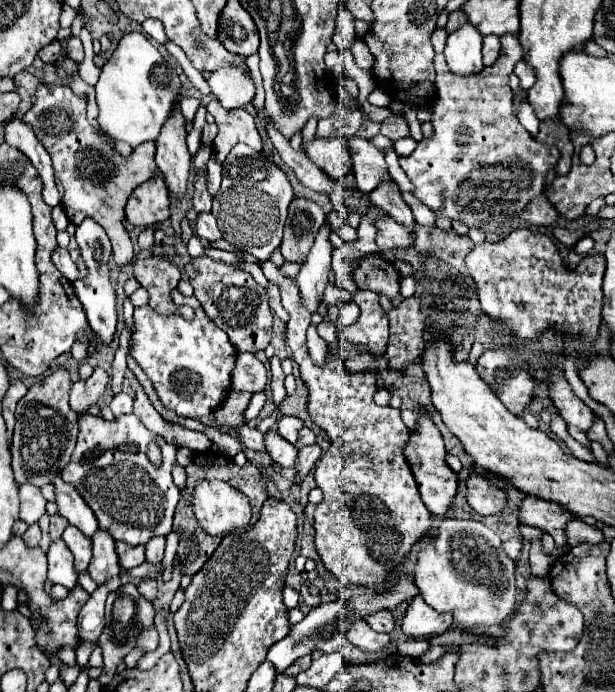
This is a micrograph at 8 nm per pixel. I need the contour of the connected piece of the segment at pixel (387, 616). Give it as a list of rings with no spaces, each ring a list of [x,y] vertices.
[[[378,610],[378,612],[374,612],[374,614],[370,614],[366,618],[366,622],[376,632],[392,632],[394,630],[394,618],[392,618],[390,610]]]

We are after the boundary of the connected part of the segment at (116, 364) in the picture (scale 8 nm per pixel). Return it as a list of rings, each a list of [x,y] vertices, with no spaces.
[[[124,322],[124,330],[120,332],[120,346],[118,346],[114,362],[112,362],[112,390],[114,390],[114,394],[120,392],[120,384],[124,380],[124,372],[128,366],[128,362],[126,362],[128,342],[130,342],[130,330],[128,330],[128,324]]]

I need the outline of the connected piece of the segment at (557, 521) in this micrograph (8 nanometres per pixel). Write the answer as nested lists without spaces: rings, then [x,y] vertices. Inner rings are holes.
[[[526,496],[518,506],[518,522],[528,526],[538,526],[546,530],[554,538],[555,546],[567,551],[567,540],[562,534],[562,526],[572,518],[568,510],[558,510],[556,504],[548,500],[540,500],[534,496]]]

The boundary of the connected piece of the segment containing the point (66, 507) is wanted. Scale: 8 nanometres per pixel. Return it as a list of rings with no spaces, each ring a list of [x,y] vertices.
[[[60,476],[54,480],[56,486],[56,504],[58,512],[76,528],[82,530],[86,538],[92,538],[98,532],[98,522],[90,506],[82,500],[82,496],[74,490],[74,486],[60,480]]]

